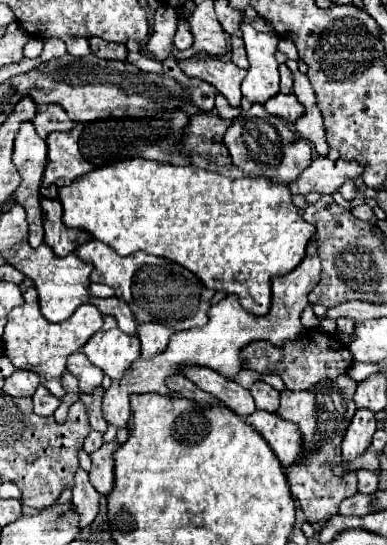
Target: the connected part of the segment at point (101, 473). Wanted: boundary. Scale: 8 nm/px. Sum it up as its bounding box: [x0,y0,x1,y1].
[89,439,121,495]

